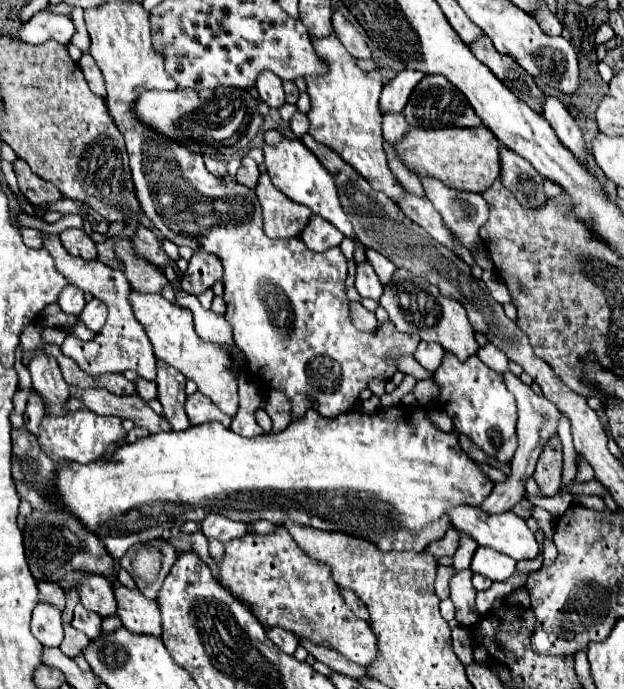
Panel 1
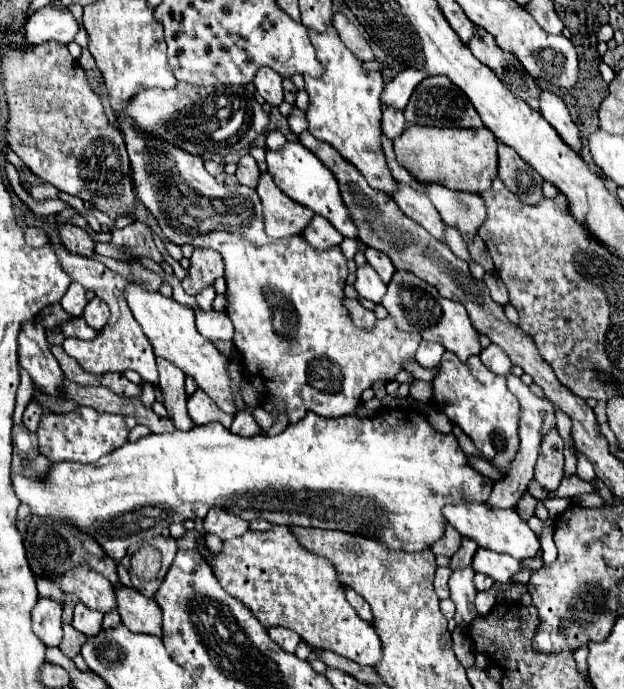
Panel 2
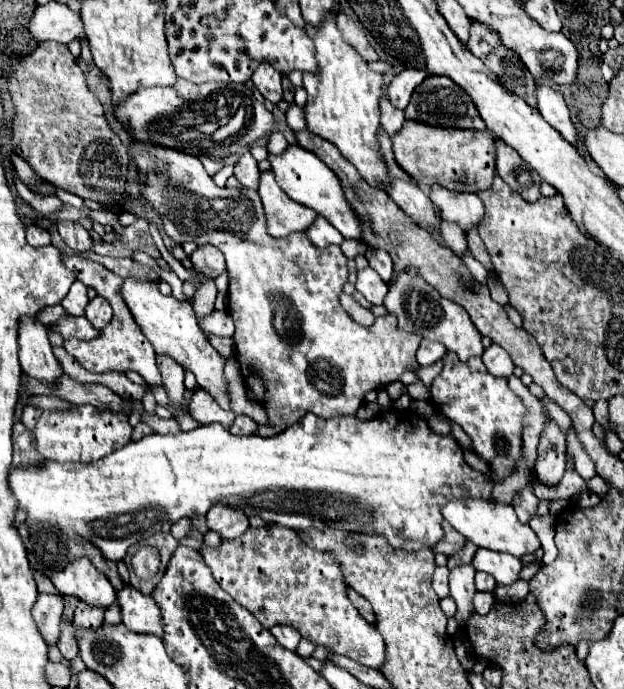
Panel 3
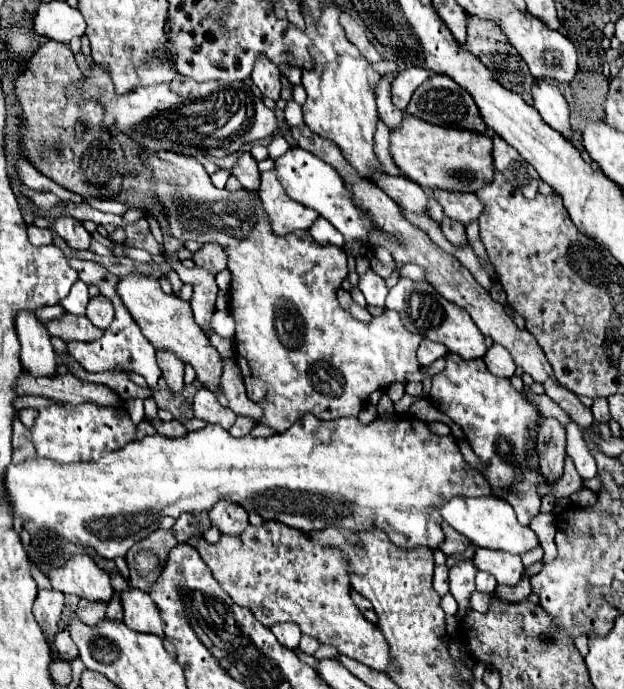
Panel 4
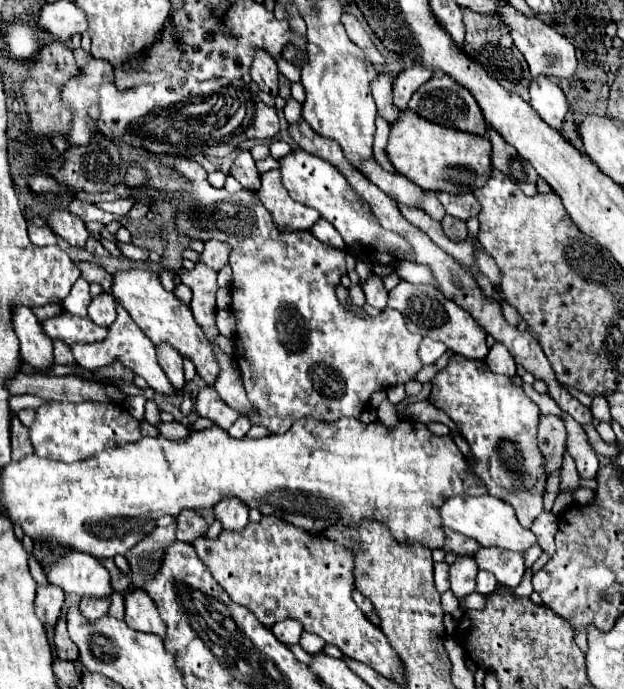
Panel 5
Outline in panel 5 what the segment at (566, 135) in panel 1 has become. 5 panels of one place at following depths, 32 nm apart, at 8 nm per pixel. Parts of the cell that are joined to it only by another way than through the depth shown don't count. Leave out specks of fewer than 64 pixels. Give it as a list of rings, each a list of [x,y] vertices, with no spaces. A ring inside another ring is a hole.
[[[548,76],[532,78],[532,82],[530,82],[530,106],[538,112],[538,116],[546,124],[560,130],[560,124],[562,124],[566,110],[568,110],[566,96]]]

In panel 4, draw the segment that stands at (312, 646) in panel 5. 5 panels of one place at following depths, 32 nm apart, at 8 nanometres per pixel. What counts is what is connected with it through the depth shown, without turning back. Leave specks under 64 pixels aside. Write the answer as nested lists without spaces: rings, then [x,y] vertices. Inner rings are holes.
[[[308,634],[302,636],[302,640],[300,640],[300,650],[302,650],[304,654],[314,654],[318,648],[320,648],[320,640],[316,640],[316,638],[308,636]]]

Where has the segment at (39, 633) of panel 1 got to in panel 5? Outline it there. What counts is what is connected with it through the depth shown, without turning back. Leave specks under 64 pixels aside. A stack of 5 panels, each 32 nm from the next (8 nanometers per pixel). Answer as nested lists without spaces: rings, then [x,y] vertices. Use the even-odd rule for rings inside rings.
[[[44,584],[44,586],[38,586],[38,592],[36,592],[36,616],[44,622],[44,626],[50,630],[54,630],[54,624],[60,616],[60,610],[62,610],[62,604],[64,604],[64,590],[56,584]]]

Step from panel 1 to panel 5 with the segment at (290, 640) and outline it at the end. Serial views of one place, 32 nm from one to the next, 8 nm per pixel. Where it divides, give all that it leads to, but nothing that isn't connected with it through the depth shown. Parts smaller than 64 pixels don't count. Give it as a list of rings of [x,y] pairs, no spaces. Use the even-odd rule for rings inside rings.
[[[286,618],[286,620],[282,620],[282,622],[276,622],[276,624],[272,626],[272,632],[274,632],[274,636],[276,636],[280,642],[284,642],[284,644],[298,644],[300,634],[302,634],[302,624],[300,624],[300,620],[290,620],[290,618]]]

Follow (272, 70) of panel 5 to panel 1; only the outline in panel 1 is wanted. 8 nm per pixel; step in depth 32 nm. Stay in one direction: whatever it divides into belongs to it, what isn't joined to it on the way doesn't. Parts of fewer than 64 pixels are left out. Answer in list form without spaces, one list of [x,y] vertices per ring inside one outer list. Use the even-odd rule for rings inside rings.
[[[260,72],[256,80],[256,90],[270,108],[280,108],[284,104],[282,80],[274,72]]]

